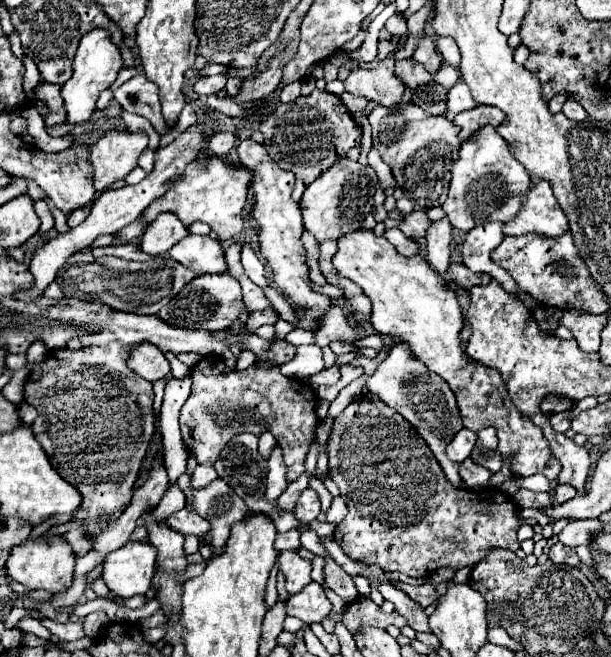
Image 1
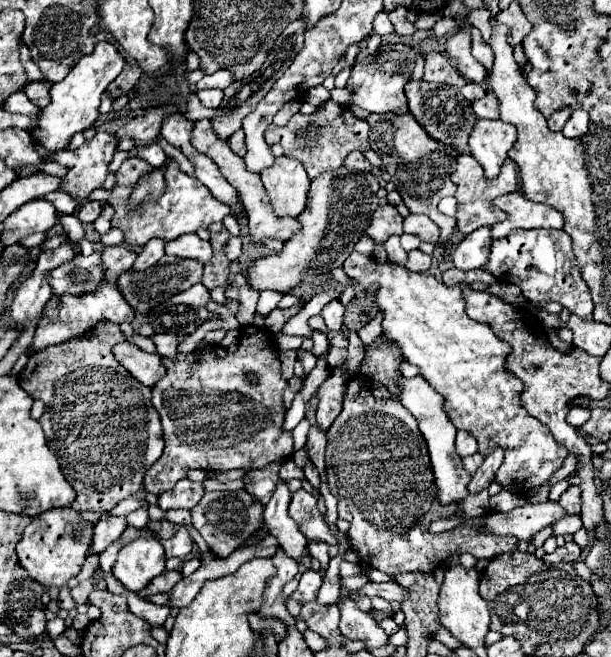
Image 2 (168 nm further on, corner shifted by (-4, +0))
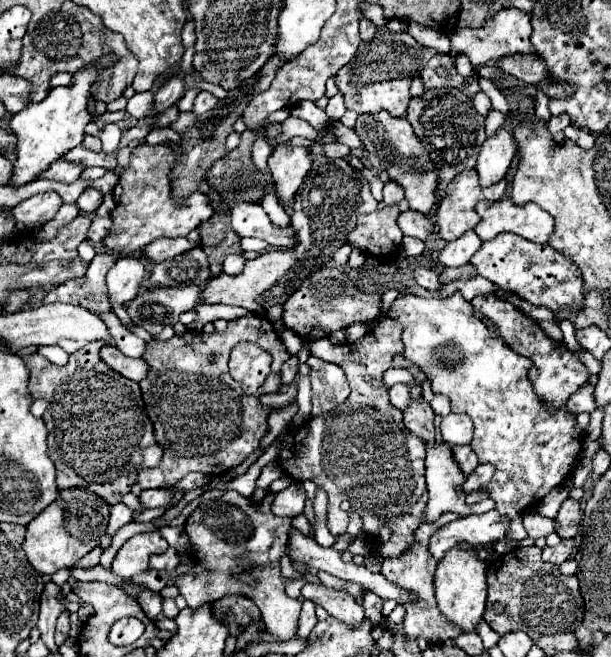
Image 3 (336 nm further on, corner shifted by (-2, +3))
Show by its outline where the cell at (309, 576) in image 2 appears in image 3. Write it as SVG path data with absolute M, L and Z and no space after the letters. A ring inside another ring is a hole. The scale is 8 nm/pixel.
M305 584L301 588L301 594L305 600L315 602L317 606L325 608L331 616L343 620L349 626L355 626L355 624L363 622L363 618L365 618L363 606L357 604L357 600L353 596L349 596L347 592L325 588L323 584Z

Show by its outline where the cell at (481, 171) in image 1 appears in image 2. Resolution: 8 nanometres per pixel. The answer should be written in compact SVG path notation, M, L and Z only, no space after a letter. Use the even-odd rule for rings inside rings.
M459 155L457 157L457 169L455 173L451 175L453 183L457 185L457 191L455 191L455 199L457 199L457 229L461 233L471 233L483 225L495 225L503 219L507 219L507 213L493 207L493 199L499 197L499 195L507 195L507 193L513 193L519 185L519 173L517 173L517 165L507 159L501 167L501 173L495 177L495 179L487 179L485 177L485 171L483 167L477 163L475 157L471 155Z

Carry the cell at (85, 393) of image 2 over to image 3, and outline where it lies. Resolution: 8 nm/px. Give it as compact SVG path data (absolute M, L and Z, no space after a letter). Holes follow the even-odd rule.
M97 342L87 344L79 352L71 354L65 366L57 366L37 352L23 356L23 360L31 370L29 392L33 398L45 398L49 402L43 420L49 430L49 458L57 468L59 490L89 488L89 492L97 492L107 504L113 506L131 490L141 468L153 468L161 462L161 448L157 448L157 442L153 440L153 424L145 414L139 384L111 370L99 356L101 346L103 344Z

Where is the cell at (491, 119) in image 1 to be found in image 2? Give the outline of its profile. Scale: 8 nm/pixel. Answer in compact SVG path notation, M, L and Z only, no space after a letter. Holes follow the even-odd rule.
M477 119L469 135L471 155L485 169L487 177L495 177L499 173L513 143L515 127L501 119Z

